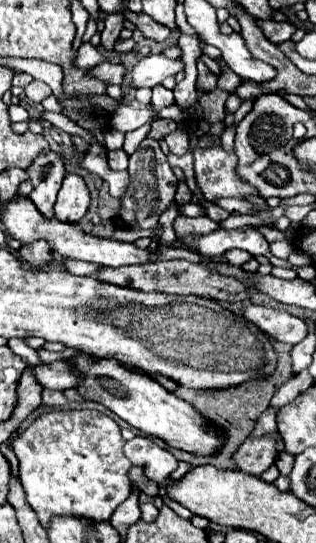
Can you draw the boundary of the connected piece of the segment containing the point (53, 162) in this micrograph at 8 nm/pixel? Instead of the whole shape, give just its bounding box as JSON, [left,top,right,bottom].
[26,149,66,217]

